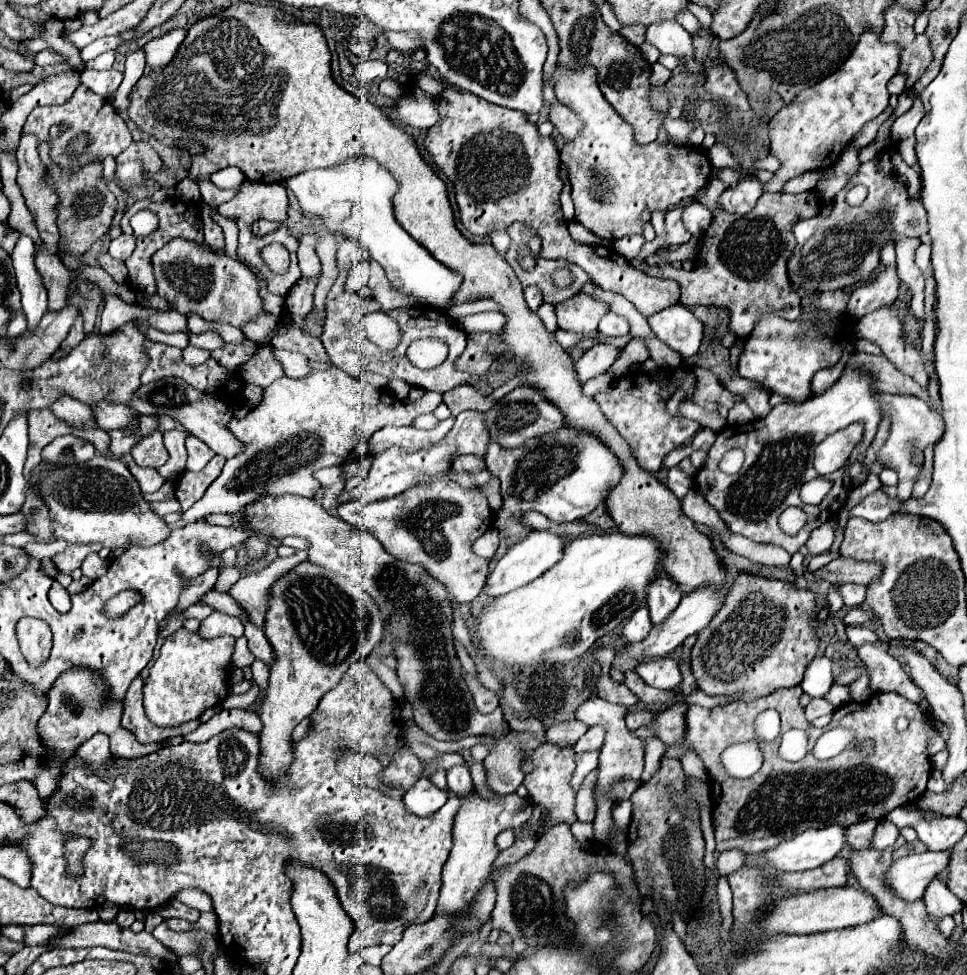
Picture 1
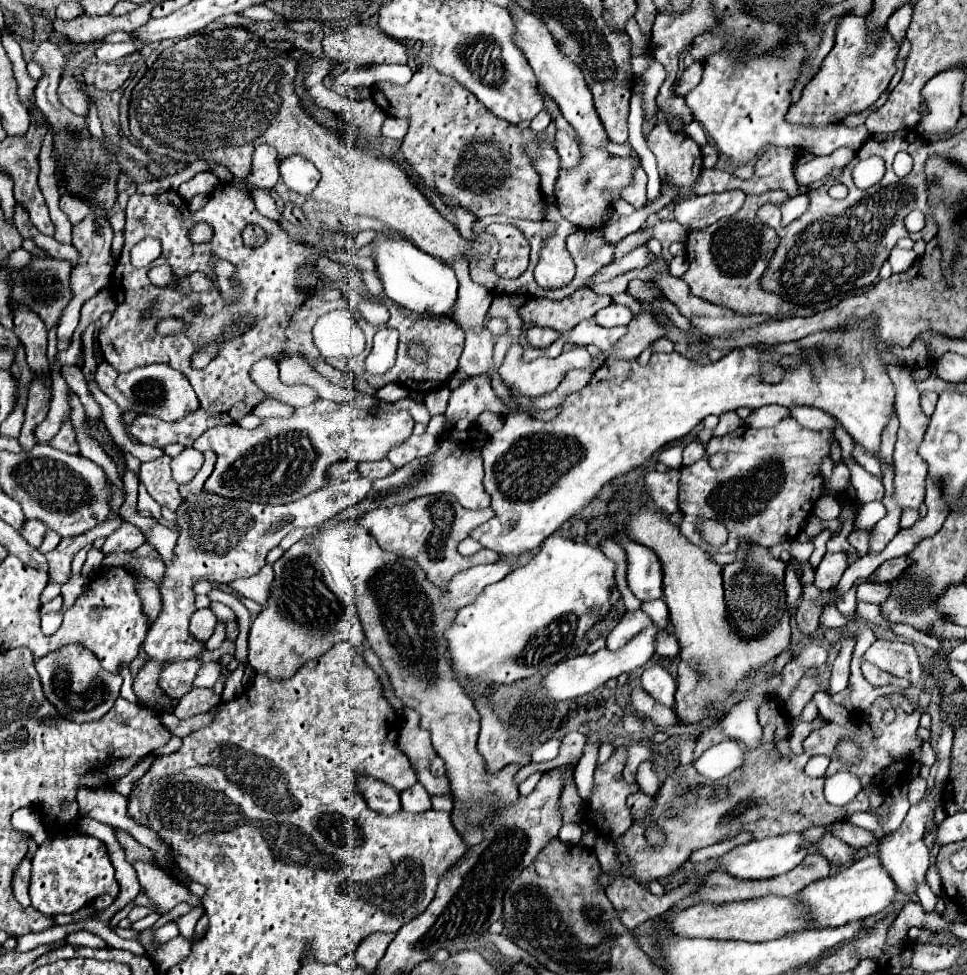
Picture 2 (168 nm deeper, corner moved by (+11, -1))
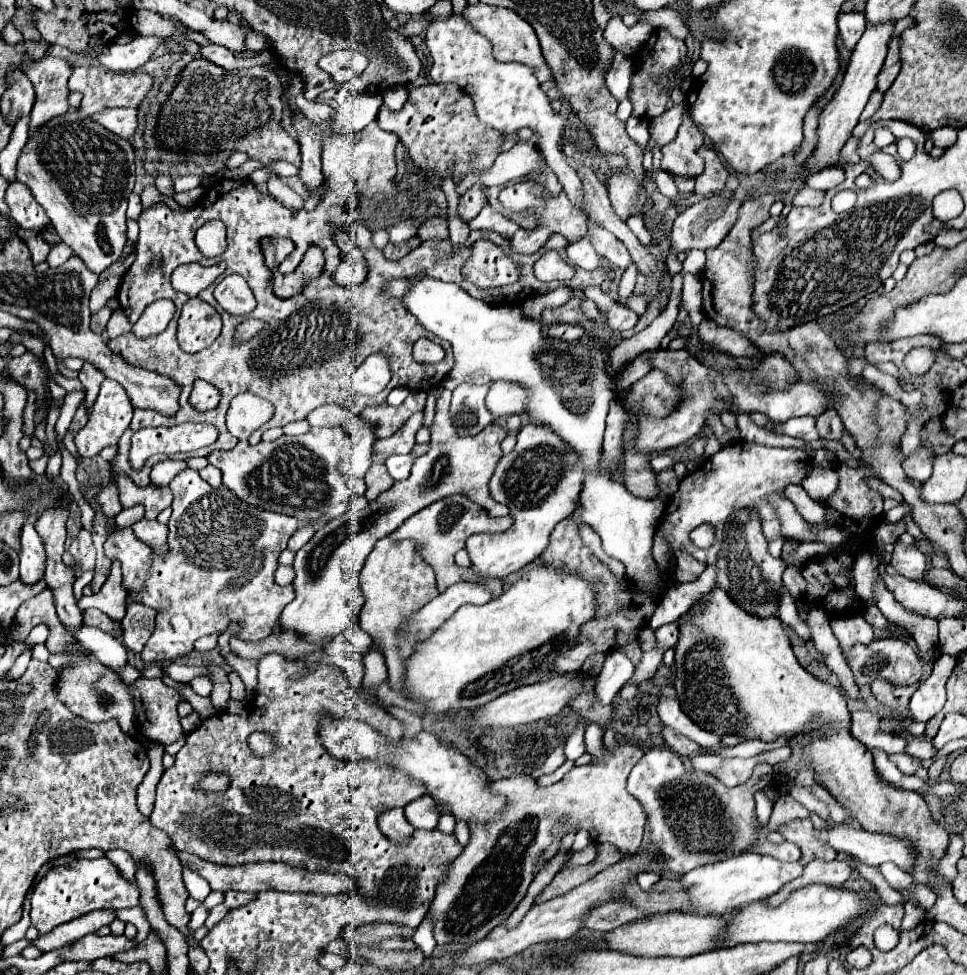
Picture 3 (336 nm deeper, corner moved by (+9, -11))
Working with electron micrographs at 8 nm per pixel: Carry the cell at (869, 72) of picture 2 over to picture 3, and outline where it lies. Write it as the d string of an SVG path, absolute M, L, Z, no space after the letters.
M858 11L840 13L838 15L838 29L840 29L840 37L842 37L844 45L848 49L854 49L854 41L858 41L866 29L864 13L858 13Z

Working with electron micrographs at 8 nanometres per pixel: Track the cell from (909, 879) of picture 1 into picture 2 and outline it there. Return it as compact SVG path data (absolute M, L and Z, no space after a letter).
M866 855L854 861L848 869L836 873L834 877L822 879L818 883L812 883L812 887L806 887L800 893L800 901L804 901L804 905L812 909L812 921L816 921L816 927L840 927L848 921L866 919L884 911L894 901L896 891L896 883L880 863L880 857Z

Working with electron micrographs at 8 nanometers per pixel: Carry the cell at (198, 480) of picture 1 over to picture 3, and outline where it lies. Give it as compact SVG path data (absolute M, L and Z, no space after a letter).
M208 465L206 469L202 469L202 471L200 471L200 477L202 477L204 481L208 481L212 487L220 487L220 485L222 485L222 473L220 473L220 469L216 469L216 467L212 467L212 465Z

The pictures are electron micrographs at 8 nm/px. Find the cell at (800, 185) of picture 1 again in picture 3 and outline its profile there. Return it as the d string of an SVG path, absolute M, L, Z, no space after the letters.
M828 167L822 169L820 173L814 173L806 179L806 185L812 189L820 189L820 191L828 191L832 187L838 187L844 179L844 171L842 167Z

